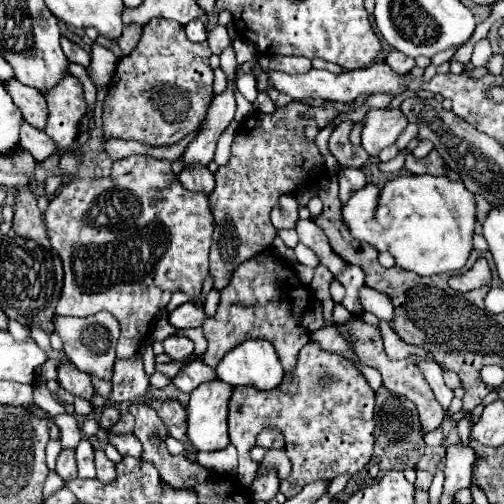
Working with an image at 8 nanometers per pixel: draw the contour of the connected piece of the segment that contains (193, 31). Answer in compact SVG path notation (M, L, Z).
M200 19L188 23L184 29L186 29L188 39L192 39L192 41L206 41L206 27L204 27L204 23Z

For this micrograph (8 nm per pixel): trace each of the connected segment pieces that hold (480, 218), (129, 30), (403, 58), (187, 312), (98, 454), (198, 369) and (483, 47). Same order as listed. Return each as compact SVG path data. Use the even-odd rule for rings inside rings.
M476 195L476 220L481 225L490 210L490 204L481 196Z
M128 25L126 29L124 29L124 35L118 39L118 45L122 47L122 51L128 55L136 45L138 45L138 41L140 41L140 37L142 37L142 25Z
M392 49L388 55L386 55L386 63L396 71L396 73L408 73L416 63L412 57L408 55L402 55L400 51Z
M184 303L170 313L170 325L174 325L176 329L202 327L204 319L206 319L206 311L196 307L194 303Z
M102 449L95 450L95 465L96 465L96 478L100 481L114 481L116 477L116 465L104 455Z
M192 361L188 363L174 379L172 383L180 389L180 391L186 391L190 393L192 389L196 389L200 383L206 383L206 381L212 381L216 379L216 371L210 369L208 365L204 365L202 361Z
M484 37L474 45L474 53L470 59L472 67L482 67L490 59L490 55L492 55L492 45L490 45L490 39Z

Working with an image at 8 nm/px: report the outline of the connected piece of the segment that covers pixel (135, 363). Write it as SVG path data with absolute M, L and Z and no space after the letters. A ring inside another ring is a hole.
M132 357L130 361L120 361L114 369L114 389L110 399L102 399L96 395L92 399L94 409L102 409L106 403L120 403L126 399L138 399L146 393L148 389L148 377L142 367L140 357Z

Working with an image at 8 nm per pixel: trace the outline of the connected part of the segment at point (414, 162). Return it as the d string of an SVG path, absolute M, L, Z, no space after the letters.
M410 151L406 155L406 169L410 173L422 175L422 173L430 173L430 175L446 175L446 163L440 157L438 151L432 151L428 157L424 159L416 159Z

